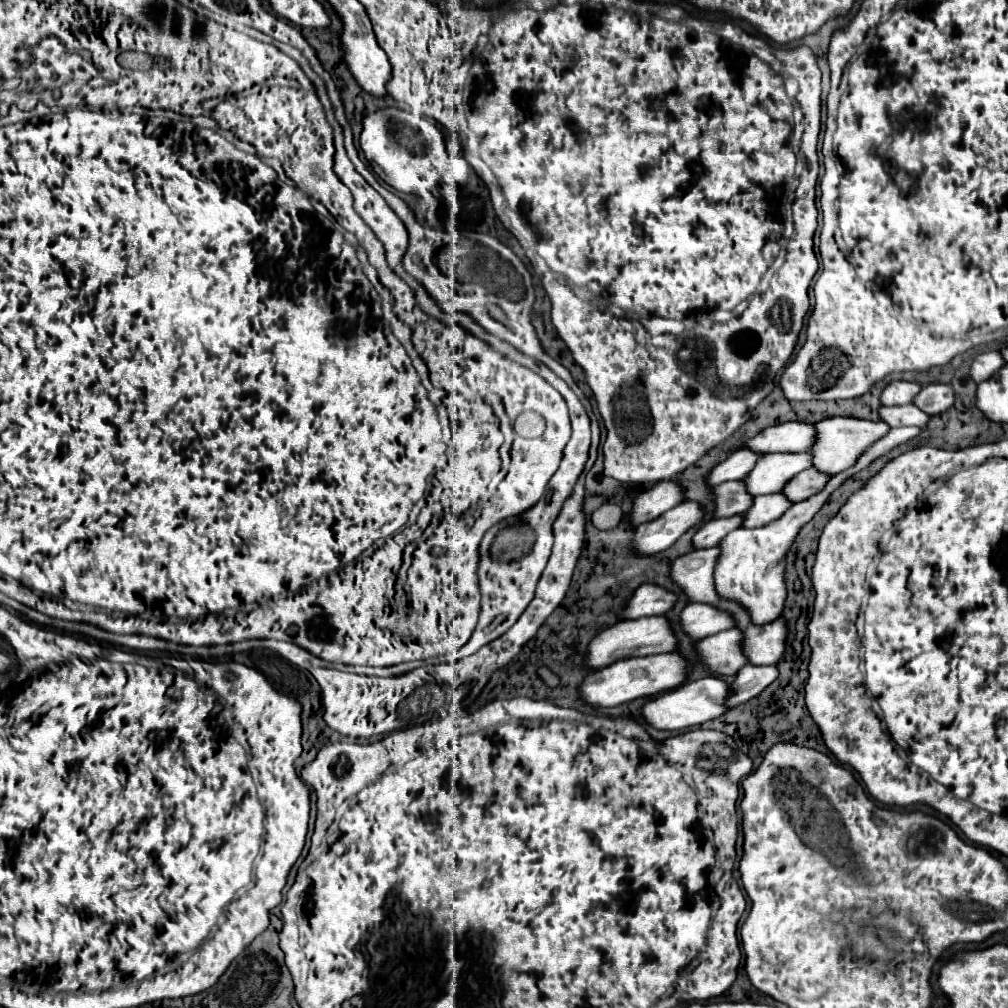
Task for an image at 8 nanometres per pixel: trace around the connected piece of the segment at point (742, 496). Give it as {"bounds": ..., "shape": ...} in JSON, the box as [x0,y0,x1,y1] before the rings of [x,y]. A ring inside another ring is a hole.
{"bounds":[712,482,752,518],"shape":[[[724,482],[712,488],[712,502],[714,502],[714,518],[744,514],[752,496],[748,496],[744,482]]]}

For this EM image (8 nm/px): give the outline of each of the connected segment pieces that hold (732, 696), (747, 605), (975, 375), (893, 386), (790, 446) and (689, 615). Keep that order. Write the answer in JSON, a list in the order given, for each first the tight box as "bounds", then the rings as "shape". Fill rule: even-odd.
[{"bounds":[724,664,778,708],"shape":[[[744,664],[734,680],[730,682],[730,694],[724,700],[726,708],[736,708],[754,696],[758,696],[766,686],[770,686],[778,678],[778,670],[774,666],[752,666]]]},{"bounds":[714,428,920,626],"shape":[[[890,428],[888,434],[884,434],[880,440],[876,440],[874,444],[870,444],[860,458],[856,460],[856,464],[836,476],[832,476],[828,480],[828,484],[824,486],[822,492],[810,496],[804,502],[792,504],[788,508],[788,512],[784,512],[780,518],[768,522],[762,528],[752,528],[752,532],[748,532],[748,528],[738,528],[732,530],[722,542],[720,542],[720,556],[716,562],[716,570],[714,570],[714,584],[716,584],[716,592],[720,598],[724,600],[732,600],[738,602],[750,616],[752,624],[762,626],[768,622],[774,622],[784,608],[784,600],[786,600],[786,586],[784,586],[784,556],[788,552],[788,548],[792,546],[794,538],[798,536],[800,528],[812,520],[812,516],[822,508],[822,504],[828,500],[828,496],[850,476],[854,476],[856,472],[864,470],[870,462],[874,462],[876,458],[880,458],[882,454],[890,452],[892,448],[900,446],[902,442],[918,436],[920,430],[918,428]]]},{"bounds":[970,352,1004,384],"shape":[[[998,352],[978,354],[972,360],[972,364],[970,364],[970,378],[978,384],[982,380],[988,380],[988,376],[992,376],[1002,366],[1004,366],[1004,360],[1000,360],[1000,354]]]},{"bounds":[880,380,920,406],"shape":[[[892,380],[880,394],[880,402],[884,406],[900,406],[900,404],[910,404],[920,392],[920,386],[916,382],[906,382],[906,380]]]},{"bounds":[744,422,812,454],"shape":[[[786,422],[778,426],[764,428],[756,436],[744,442],[744,448],[754,454],[768,452],[806,452],[808,444],[812,444],[812,424],[802,422]]]},{"bounds":[680,604,734,640],"shape":[[[688,604],[680,614],[680,628],[688,638],[700,640],[716,632],[734,628],[734,624],[732,618],[724,616],[724,612],[716,608],[708,608],[708,604]]]}]

